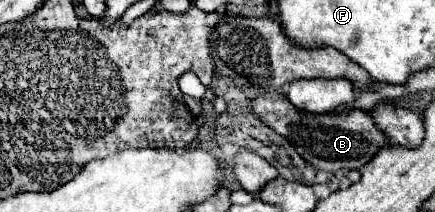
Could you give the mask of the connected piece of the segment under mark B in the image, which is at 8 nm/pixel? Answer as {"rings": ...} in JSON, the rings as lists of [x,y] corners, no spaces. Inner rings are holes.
{"rings":[[[267,92],[253,98],[251,110],[263,124],[287,138],[307,162],[323,170],[361,170],[375,156],[379,146],[389,142],[387,136],[375,128],[371,116],[357,108],[335,110],[329,114],[309,114],[295,108],[285,94]]]}

